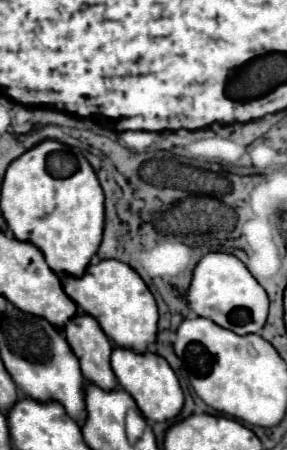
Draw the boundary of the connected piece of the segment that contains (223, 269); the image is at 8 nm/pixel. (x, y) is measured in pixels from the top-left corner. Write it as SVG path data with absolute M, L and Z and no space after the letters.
M208 253L200 259L194 269L192 285L186 293L186 301L196 315L230 329L236 335L262 331L268 317L268 295L264 287L252 277L252 273L238 257L228 253Z

